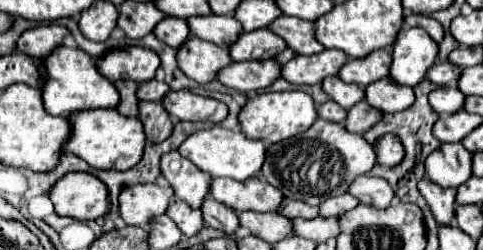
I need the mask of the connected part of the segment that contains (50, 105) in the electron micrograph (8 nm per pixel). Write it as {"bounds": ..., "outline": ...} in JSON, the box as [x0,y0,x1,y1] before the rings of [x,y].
{"bounds":[42,46,120,116],"outline":[[[60,46],[52,56],[44,58],[48,80],[42,88],[44,108],[54,116],[70,116],[72,112],[80,110],[94,110],[94,108],[116,108],[120,102],[120,94],[112,82],[108,82],[96,68],[92,56],[88,56],[80,48]]]}

